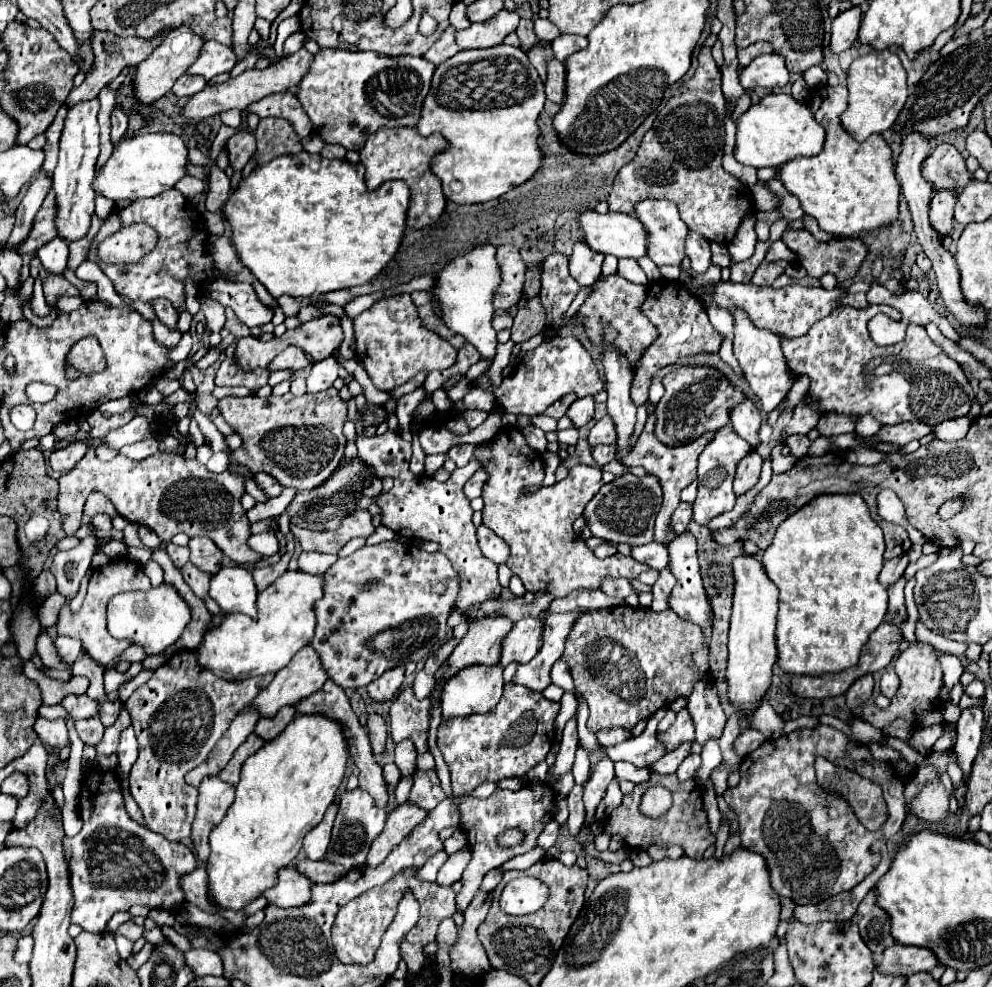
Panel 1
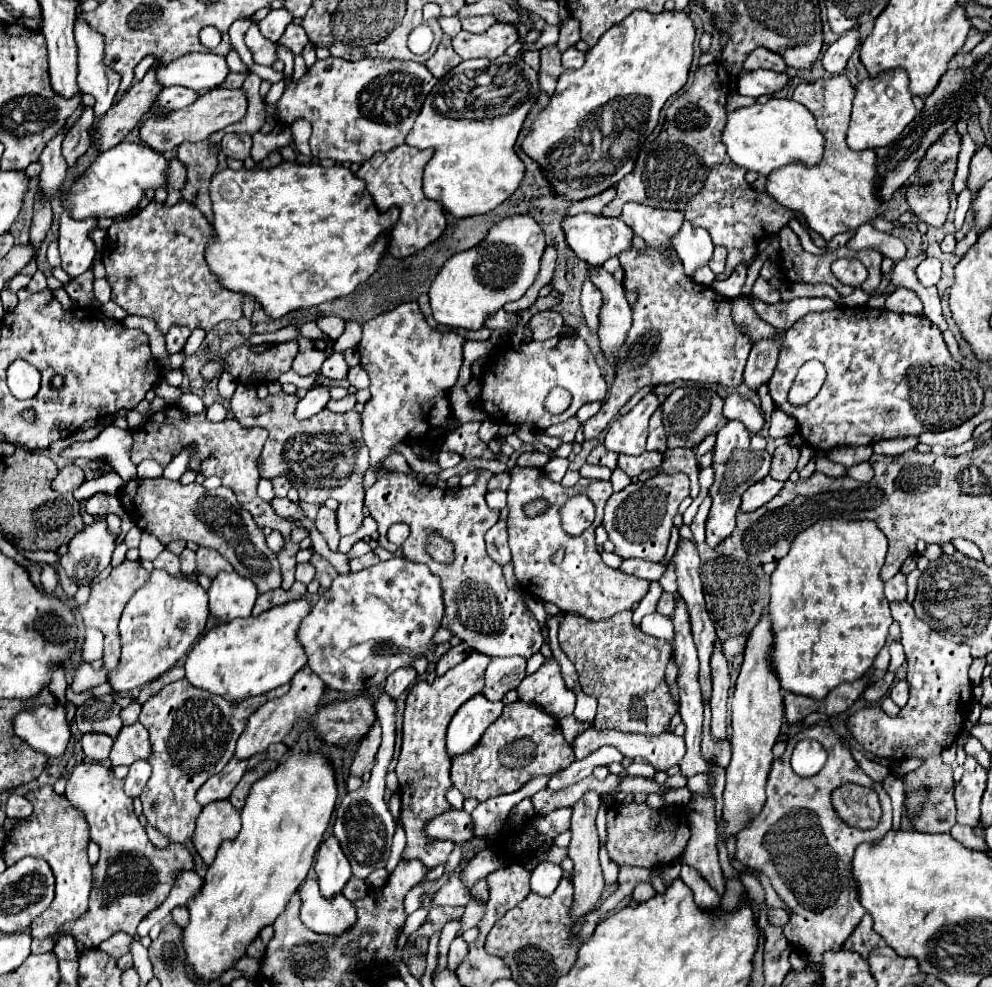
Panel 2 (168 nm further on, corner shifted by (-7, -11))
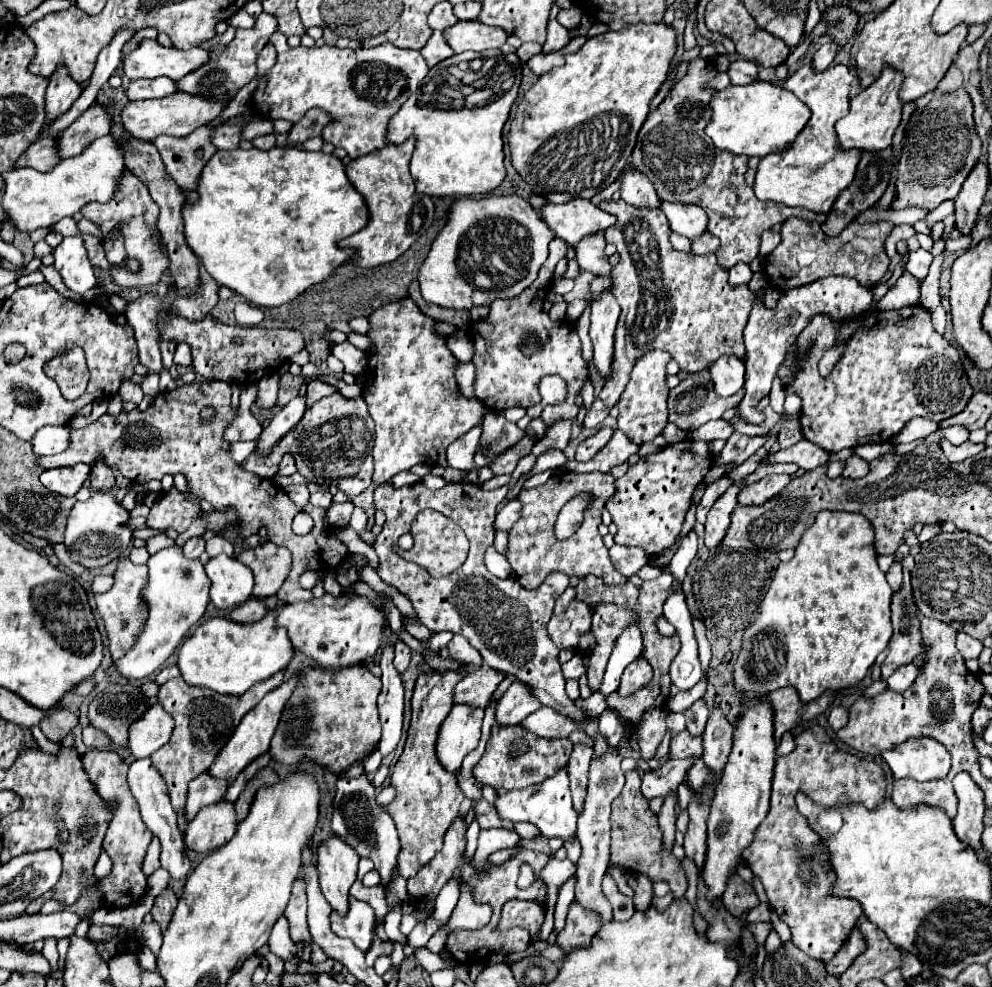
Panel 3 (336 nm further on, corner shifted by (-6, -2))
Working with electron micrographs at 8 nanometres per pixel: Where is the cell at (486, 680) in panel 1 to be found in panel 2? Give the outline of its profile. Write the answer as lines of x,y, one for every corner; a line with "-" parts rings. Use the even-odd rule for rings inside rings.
482,693
470,697
452,717
448,725
448,737
446,747
448,755
460,755
470,751
482,737
482,733
488,729
490,723
494,723
502,715
504,703
492,703

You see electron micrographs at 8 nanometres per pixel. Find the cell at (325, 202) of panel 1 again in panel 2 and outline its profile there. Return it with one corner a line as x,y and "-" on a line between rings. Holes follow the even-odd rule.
284,161
284,163
280,163
280,165
272,167
272,169
250,169
250,171
248,169
242,169
242,171
224,169
224,171
216,173
212,177
210,197
212,197
212,207
214,207
214,233
216,233
216,239
210,241
208,247
206,247
206,261
208,261
210,269
212,269
212,273
222,279
222,285
226,289
232,289
232,291
238,291
238,293
244,293
244,295
246,293
254,295
270,317
282,317
282,315
298,311
298,309
316,307
316,305
320,305
324,301
350,295
360,283
364,283
380,267
380,261
382,261
384,253
388,251
390,233
392,233
394,225
400,219
398,207
390,207
386,213
380,213
376,209
370,193
366,191
366,183
360,177
356,177
348,167
342,167
342,165
334,165
334,167
324,169
322,165
316,165
316,163
302,165
302,163

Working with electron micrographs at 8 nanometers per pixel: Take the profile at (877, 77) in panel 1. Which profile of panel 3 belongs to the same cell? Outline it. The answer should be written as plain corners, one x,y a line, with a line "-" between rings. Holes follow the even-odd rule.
887,68
883,74
865,90
861,90
851,100
851,110
845,118
841,118
835,124
837,132
837,148
847,150
867,150
867,152
879,152
891,146
891,138
901,124
901,108
903,102
899,102
899,86
901,86
901,74

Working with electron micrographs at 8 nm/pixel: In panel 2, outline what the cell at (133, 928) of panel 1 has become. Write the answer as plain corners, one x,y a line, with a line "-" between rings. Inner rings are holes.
116,933
116,935
112,935
112,939
106,939
104,943
100,943
98,949
106,951
106,953
112,955
112,957
122,957
122,955
130,953
130,945
134,943
134,939
136,939
136,937
132,937
132,935

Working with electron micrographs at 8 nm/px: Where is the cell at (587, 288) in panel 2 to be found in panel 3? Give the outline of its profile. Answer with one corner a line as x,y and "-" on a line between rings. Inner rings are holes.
603,294
591,302
591,342
593,342
593,364
603,380
611,378
613,372
613,336
619,318
619,304
613,294

